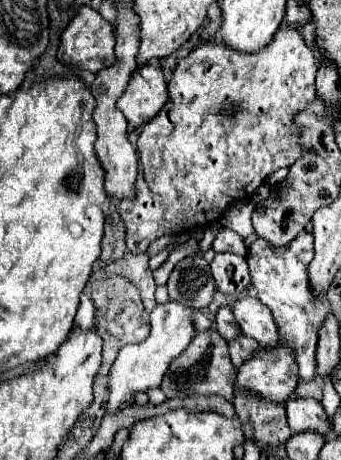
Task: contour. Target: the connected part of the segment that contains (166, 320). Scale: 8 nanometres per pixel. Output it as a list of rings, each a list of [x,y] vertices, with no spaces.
[[[166,302],[166,304],[156,304],[156,308],[150,314],[150,336],[138,344],[126,344],[120,348],[118,358],[114,360],[110,374],[108,374],[108,400],[104,404],[104,414],[118,414],[126,406],[132,404],[134,396],[138,392],[146,392],[148,388],[160,386],[162,376],[168,368],[168,364],[180,356],[180,352],[190,344],[196,328],[192,320],[194,310],[188,306],[182,306],[180,302]]]

